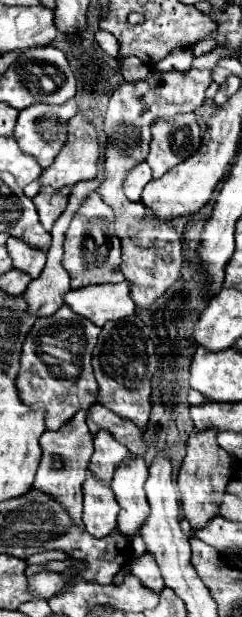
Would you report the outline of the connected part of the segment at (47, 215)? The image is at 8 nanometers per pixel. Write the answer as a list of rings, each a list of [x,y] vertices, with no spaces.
[[[43,187],[41,193],[37,197],[33,197],[43,229],[51,231],[53,223],[59,219],[59,215],[63,213],[63,209],[67,205],[69,193],[71,193],[71,187],[57,189],[57,191],[55,189],[49,189],[49,187]]]

